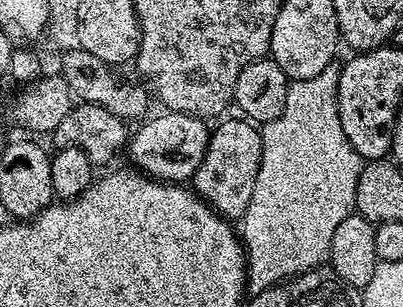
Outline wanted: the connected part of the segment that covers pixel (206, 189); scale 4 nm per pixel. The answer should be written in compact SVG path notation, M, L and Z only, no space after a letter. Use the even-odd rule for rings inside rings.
M223 117L217 123L219 126L216 128L214 126L210 130L207 151L204 152L204 158L196 168L192 179L192 189L221 218L241 220L249 202L252 201L252 191L256 185L256 172L260 172L262 132L255 123L245 117L230 117Z

